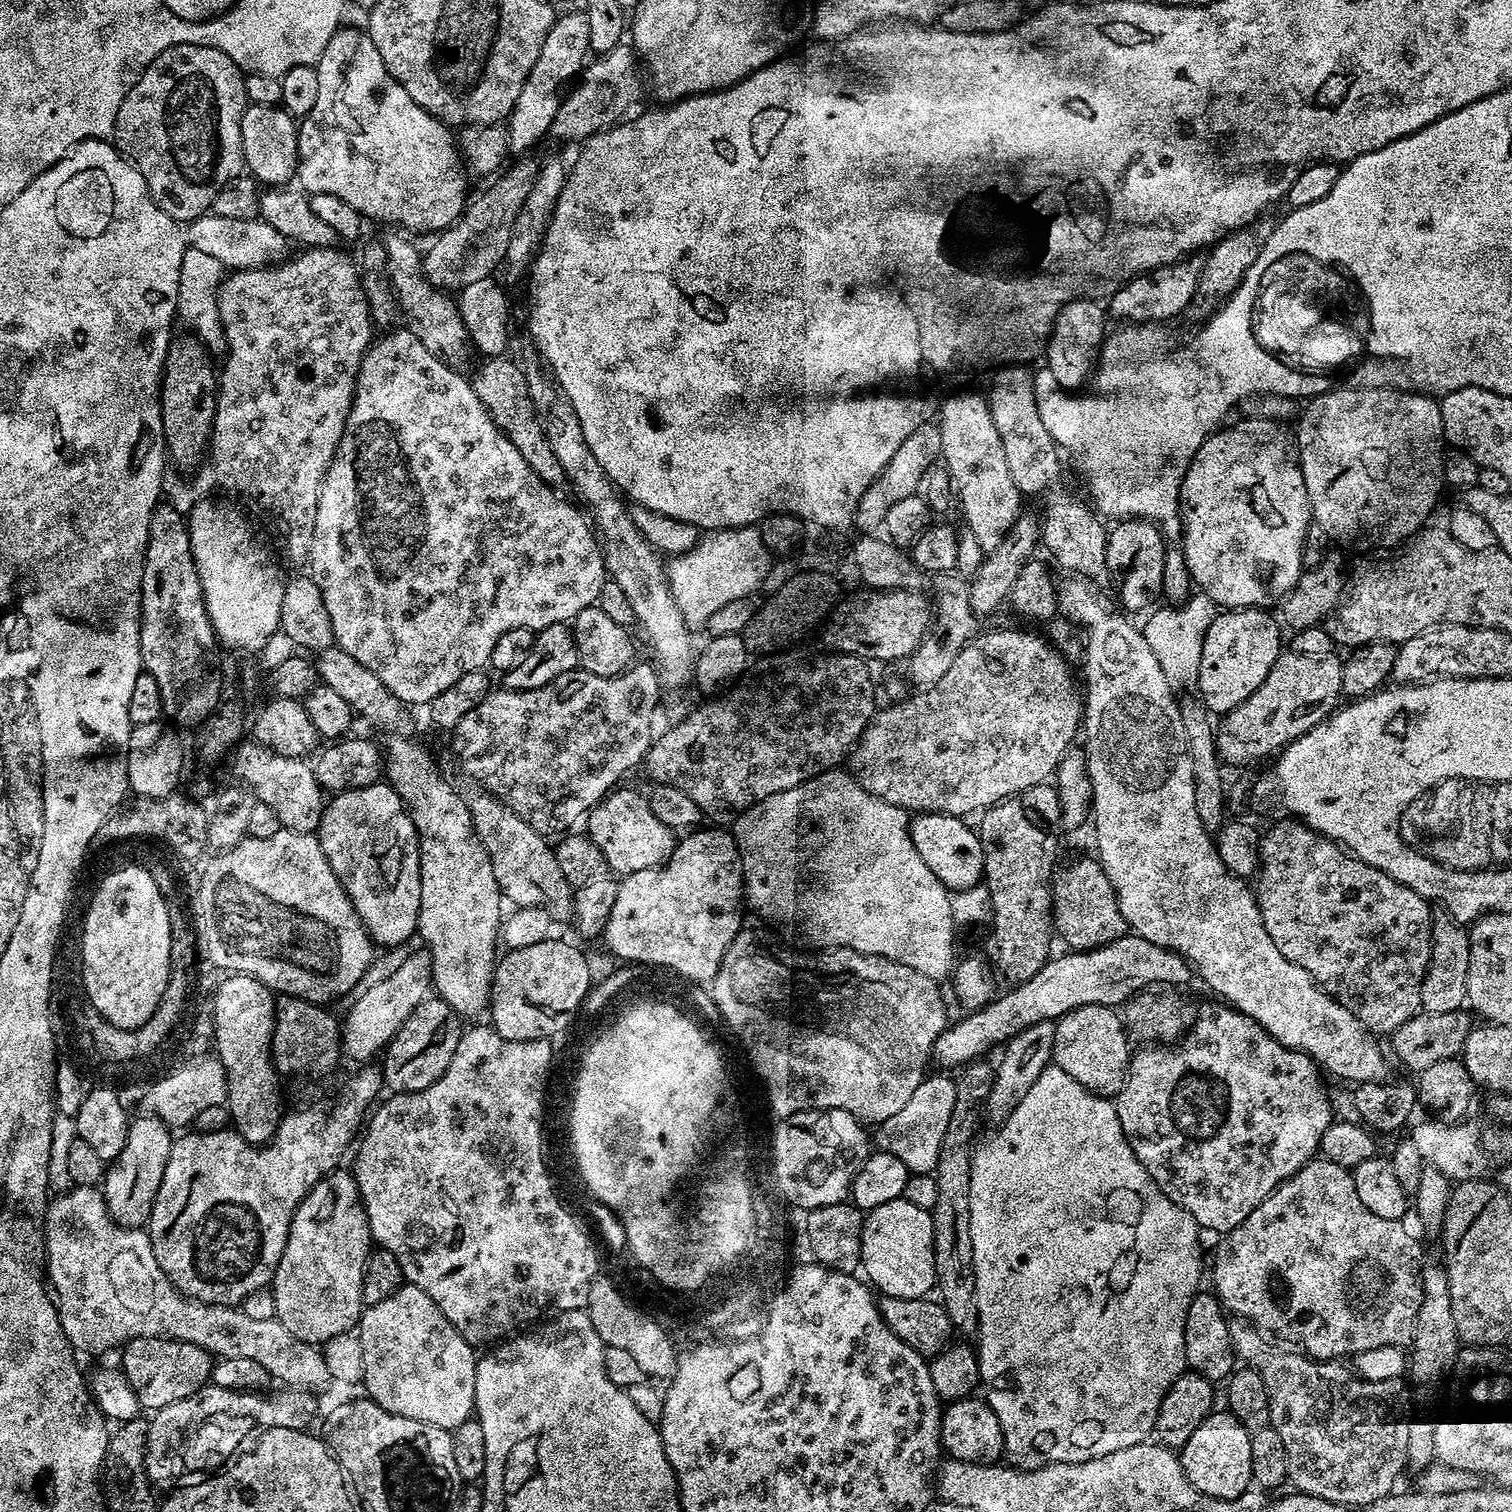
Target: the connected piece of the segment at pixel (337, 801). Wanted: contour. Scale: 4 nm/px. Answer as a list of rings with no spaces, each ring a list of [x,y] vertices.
[[[377,782],[364,788],[351,788],[335,793],[325,803],[318,839],[329,868],[336,873],[345,897],[350,901],[351,911],[354,916],[356,911],[356,916],[364,923],[365,930],[378,943],[404,944],[411,936],[417,935],[420,922],[420,847],[412,819],[408,817],[400,795],[390,784]]]

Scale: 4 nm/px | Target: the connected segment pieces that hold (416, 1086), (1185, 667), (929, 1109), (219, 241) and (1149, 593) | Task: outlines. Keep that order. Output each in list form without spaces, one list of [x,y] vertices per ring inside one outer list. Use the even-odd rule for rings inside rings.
[[[429,998],[406,1018],[406,1022],[396,1032],[396,1037],[389,1042],[382,1067],[382,1084],[389,1093],[421,1092],[426,1090],[450,1066],[450,1058],[454,1058],[454,1050],[460,1041],[462,1031],[461,1017],[456,1015],[445,1000]]]
[[[1194,594],[1179,606],[1163,607],[1157,607],[1151,613],[1153,616],[1142,624],[1143,634],[1173,689],[1191,689],[1198,678],[1198,666],[1202,658],[1206,632],[1210,630],[1212,621],[1218,615],[1218,606],[1209,596]]]
[[[929,1075],[924,1083],[914,1090],[914,1098],[893,1114],[886,1118],[874,1132],[874,1140],[878,1143],[879,1151],[894,1154],[894,1158],[902,1158],[906,1162],[909,1173],[935,1173],[936,1163],[940,1160],[940,1147],[946,1138],[946,1126],[950,1126],[950,1114],[954,1110],[956,1097],[956,1081],[951,1075]]]
[[[213,212],[191,221],[186,230],[186,238],[191,247],[201,250],[202,254],[217,258],[220,264],[231,271],[271,267],[281,263],[287,257],[286,252],[290,247],[283,234],[261,218],[225,218]]]
[[[1124,518],[1117,524],[1120,525],[1108,532],[1106,556],[1110,580],[1116,583],[1116,588],[1120,591],[1119,607],[1128,614],[1140,612],[1143,608],[1151,609],[1157,603],[1155,600],[1159,601],[1162,596],[1163,562],[1166,549],[1164,535],[1150,520]]]

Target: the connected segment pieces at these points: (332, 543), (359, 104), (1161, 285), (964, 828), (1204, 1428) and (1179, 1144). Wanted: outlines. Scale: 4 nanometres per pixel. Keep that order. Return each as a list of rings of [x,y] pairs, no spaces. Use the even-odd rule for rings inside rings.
[[[403,326],[397,327],[395,330],[385,331],[373,339],[368,346],[367,352],[364,353],[360,369],[356,375],[356,390],[352,394],[352,409],[346,418],[346,426],[340,439],[340,445],[336,451],[335,458],[333,458],[326,470],[324,481],[320,487],[320,497],[316,503],[316,531],[312,537],[310,555],[306,560],[306,564],[312,567],[310,569],[311,578],[322,594],[322,602],[326,606],[326,614],[332,623],[332,638],[335,647],[340,648],[351,658],[356,659],[366,670],[372,671],[385,684],[387,690],[393,692],[405,706],[411,706],[411,704],[431,705],[432,700],[438,694],[442,694],[444,690],[453,686],[454,682],[458,682],[464,674],[487,669],[489,667],[490,650],[494,650],[494,645],[498,642],[498,638],[502,638],[502,634],[506,634],[506,630],[518,630],[519,628],[539,630],[546,626],[568,624],[575,621],[576,615],[582,610],[593,607],[599,601],[600,591],[606,582],[605,555],[601,545],[598,543],[597,537],[594,535],[593,529],[590,527],[589,521],[586,519],[585,513],[575,503],[572,503],[572,505],[567,504],[564,500],[559,500],[555,496],[557,493],[540,480],[538,474],[530,468],[529,463],[522,458],[521,454],[518,454],[518,449],[514,446],[514,443],[510,442],[506,434],[491,420],[491,414],[488,413],[488,409],[479,401],[478,394],[472,389],[471,379],[468,376],[464,377],[460,372],[463,371],[457,370],[451,363],[439,360],[434,354],[430,354],[430,350],[426,350],[426,346],[422,346],[422,342],[418,342],[418,338],[414,338],[414,334],[410,334],[407,328]]]
[[[351,26],[337,28],[314,67],[318,74],[318,102],[314,102],[314,110],[298,124],[299,187],[308,194],[334,194],[334,198],[350,202],[350,206],[369,221],[397,224],[400,227],[397,229],[409,233],[439,234],[455,224],[466,207],[464,195],[468,192],[469,173],[458,140],[456,144],[452,137],[453,129],[422,110],[422,106],[402,90],[390,70],[386,70],[386,62],[382,62],[382,54],[378,54],[378,46],[374,46],[367,31]]]
[[[1193,254],[1183,260],[1176,260],[1152,272],[1141,272],[1132,277],[1127,284],[1121,284],[1119,290],[1110,298],[1110,312],[1121,316],[1124,322],[1150,324],[1168,322],[1171,316],[1189,311],[1192,299],[1198,286],[1200,272],[1204,268],[1204,256]],[[1112,304],[1112,308],[1111,308]]]
[[[925,812],[911,817],[912,841],[922,854],[922,862],[934,870],[934,878],[953,893],[966,891],[984,880],[984,851],[977,829],[968,825],[967,819],[943,816],[937,812]]]
[[[1227,1410],[1213,1411],[1194,1430],[1190,1442],[1179,1449],[1180,1465],[1188,1481],[1202,1494],[1210,1494],[1214,1498],[1233,1500],[1253,1487],[1252,1471],[1250,1470],[1250,1438],[1252,1432],[1238,1422]]]
[[[1224,1002],[1215,1003],[1201,1006],[1196,1021],[1193,1024],[1191,1021],[1190,1031],[1175,1046],[1141,1047],[1144,1049],[1129,1059],[1124,1085],[1122,1090],[1116,1093],[1114,1103],[1118,1110],[1118,1122],[1122,1122],[1122,1130],[1138,1162],[1142,1162],[1142,1166],[1162,1190],[1162,1194],[1166,1194],[1166,1198],[1186,1209],[1201,1229],[1209,1228],[1210,1231],[1216,1232],[1215,1234],[1223,1234],[1237,1228],[1250,1214],[1250,1210],[1258,1207],[1279,1184],[1283,1184],[1319,1153],[1320,1139],[1334,1122],[1334,1115],[1332,1116],[1332,1104],[1328,1101],[1328,1092],[1320,1081],[1321,1069],[1311,1056],[1279,1044],[1258,1021],[1242,1014],[1237,1008]]]

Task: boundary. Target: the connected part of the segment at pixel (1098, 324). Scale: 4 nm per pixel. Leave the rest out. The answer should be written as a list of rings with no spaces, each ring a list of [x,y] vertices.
[[[1076,300],[1060,309],[1052,333],[1048,336],[1046,357],[1048,356],[1048,368],[1052,371],[1053,378],[1060,383],[1061,389],[1080,390],[1087,380],[1089,383],[1106,339],[1104,312],[1106,316],[1105,305],[1099,300]]]

